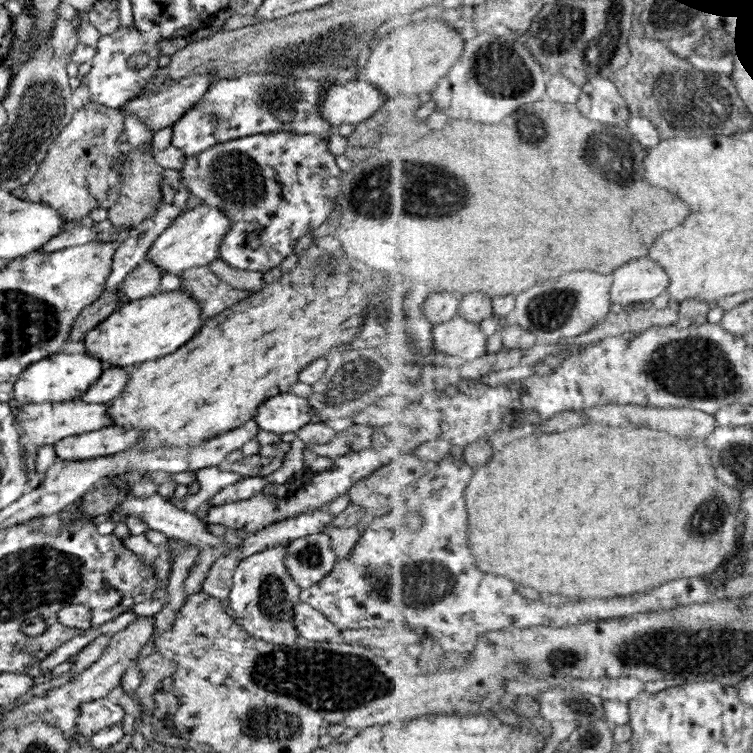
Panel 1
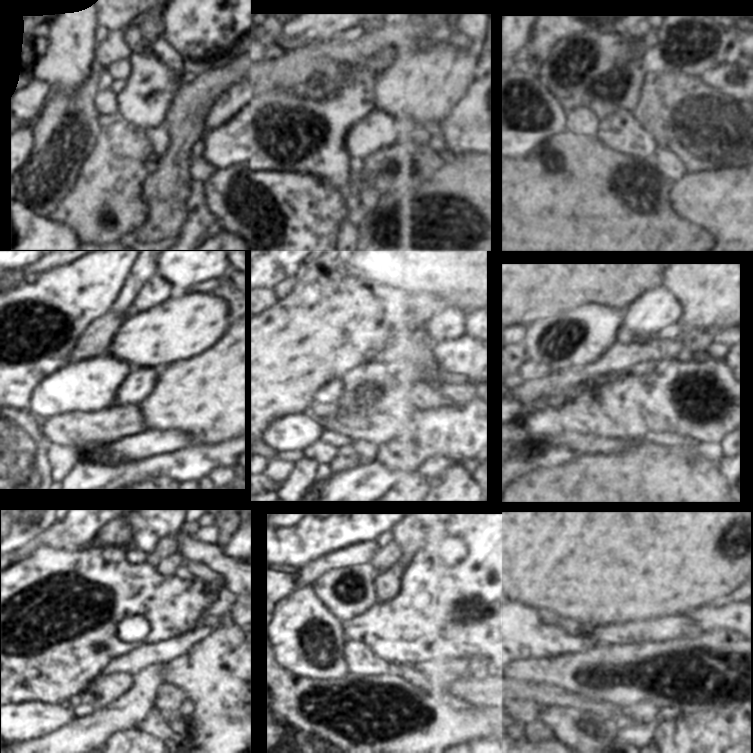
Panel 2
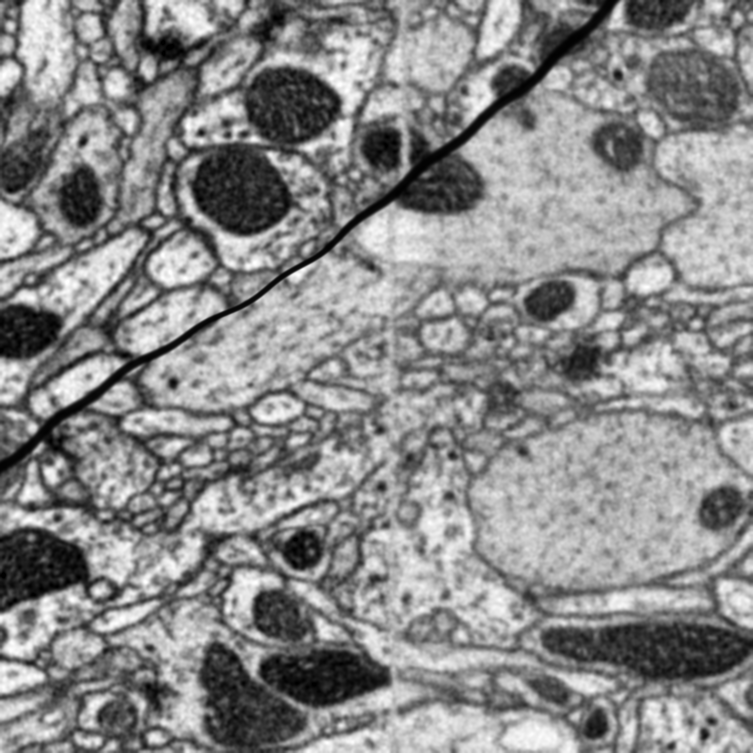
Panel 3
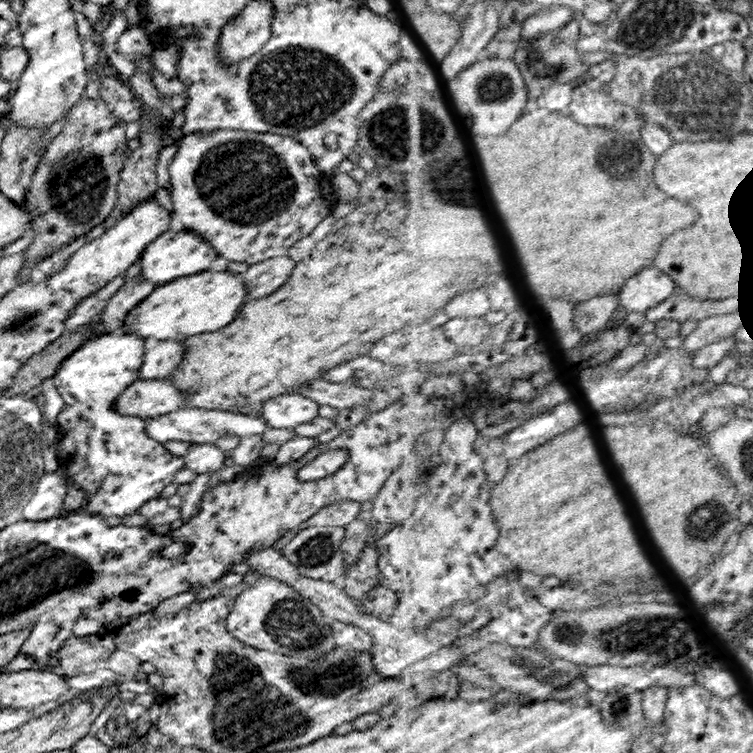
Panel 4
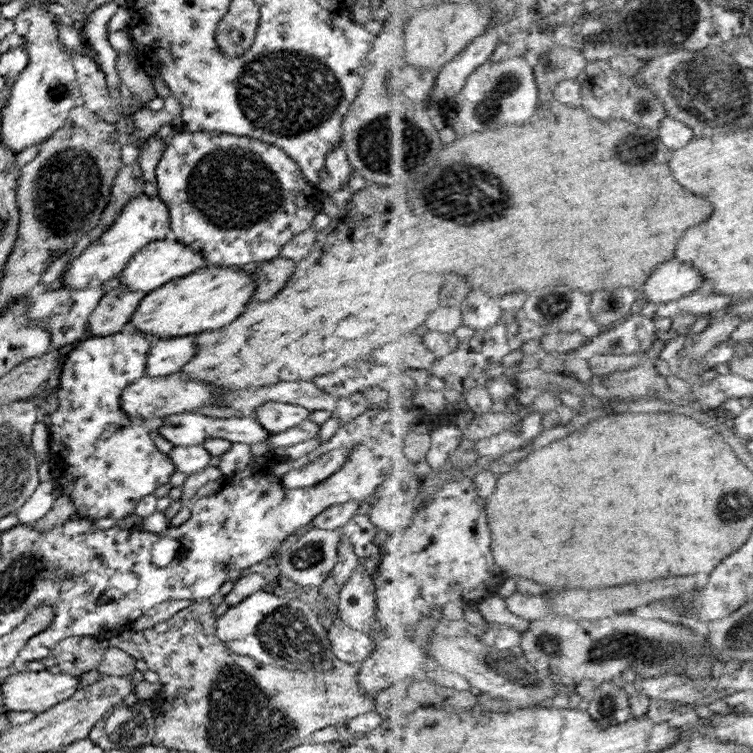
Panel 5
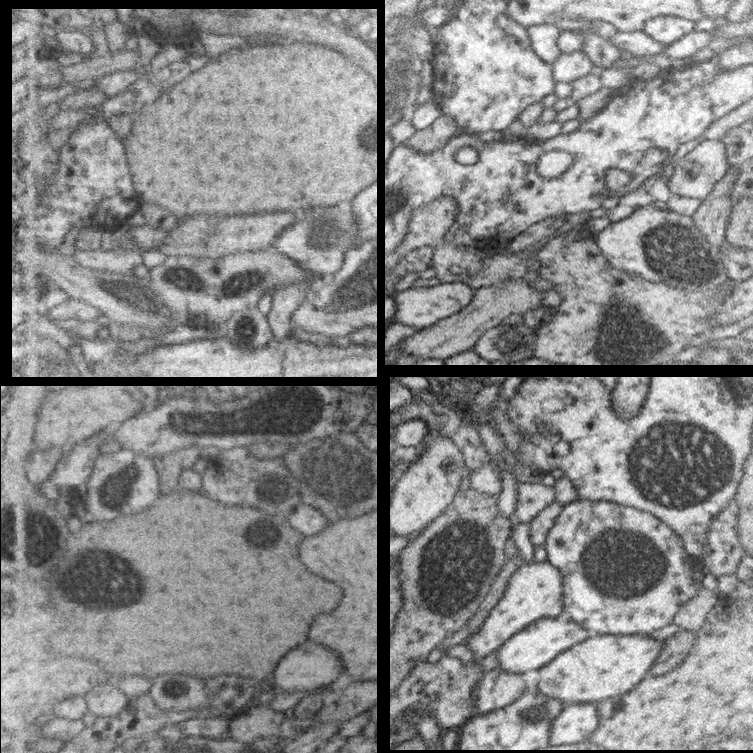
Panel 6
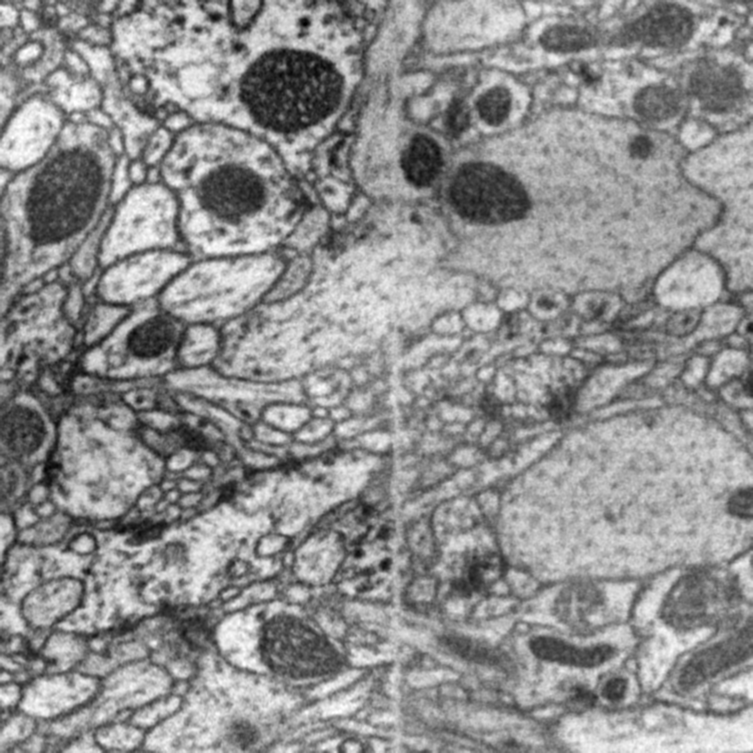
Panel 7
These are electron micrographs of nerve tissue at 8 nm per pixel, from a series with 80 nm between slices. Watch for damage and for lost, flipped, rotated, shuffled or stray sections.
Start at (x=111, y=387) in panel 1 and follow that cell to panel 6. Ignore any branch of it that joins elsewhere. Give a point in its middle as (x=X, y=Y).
(x=577, y=721)

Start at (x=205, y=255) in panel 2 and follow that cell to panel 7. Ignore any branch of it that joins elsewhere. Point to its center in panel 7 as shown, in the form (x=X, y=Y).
(x=141, y=276)

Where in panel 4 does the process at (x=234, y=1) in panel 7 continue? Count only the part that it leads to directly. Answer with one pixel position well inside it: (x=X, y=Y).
(x=241, y=38)

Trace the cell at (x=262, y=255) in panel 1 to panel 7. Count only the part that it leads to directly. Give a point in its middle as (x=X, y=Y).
(x=235, y=198)

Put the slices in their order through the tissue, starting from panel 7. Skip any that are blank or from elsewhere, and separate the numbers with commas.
7, 6, 5, 4, 3, 2, 1

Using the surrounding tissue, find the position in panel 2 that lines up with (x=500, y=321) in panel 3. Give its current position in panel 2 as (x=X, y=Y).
(x=514, y=360)

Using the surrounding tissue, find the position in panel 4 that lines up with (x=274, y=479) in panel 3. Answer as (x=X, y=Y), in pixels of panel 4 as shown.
(x=289, y=481)

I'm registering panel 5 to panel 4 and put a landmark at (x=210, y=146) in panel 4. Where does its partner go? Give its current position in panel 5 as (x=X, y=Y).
(x=200, y=151)

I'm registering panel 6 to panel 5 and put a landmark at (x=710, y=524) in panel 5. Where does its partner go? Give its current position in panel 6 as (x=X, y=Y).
(x=345, y=156)

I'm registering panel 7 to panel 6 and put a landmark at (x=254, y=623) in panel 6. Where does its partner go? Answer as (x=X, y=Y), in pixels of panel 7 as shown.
(x=630, y=237)

